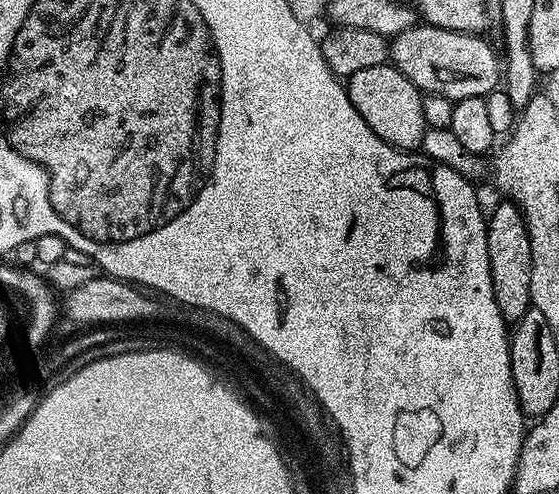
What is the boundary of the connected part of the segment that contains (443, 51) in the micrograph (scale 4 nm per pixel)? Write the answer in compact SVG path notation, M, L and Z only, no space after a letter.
M416 23L410 29L401 31L397 36L390 38L389 41L389 61L394 65L413 87L417 87L419 92L426 95L441 95L449 100L456 102L470 97L486 97L493 92L501 81L501 57L495 49L486 41L486 36L473 33L458 33L449 31L441 27L433 27L426 23Z

